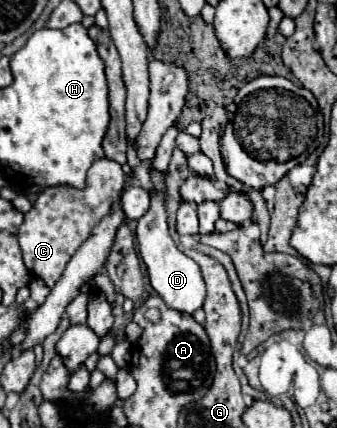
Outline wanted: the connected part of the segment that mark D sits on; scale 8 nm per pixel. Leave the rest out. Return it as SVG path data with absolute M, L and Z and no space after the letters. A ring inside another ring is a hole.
M149 165L149 175L151 175L151 181L155 181L163 187L159 187L157 191L151 193L151 205L149 205L147 213L137 223L135 233L137 233L137 243L139 243L139 255L141 255L143 263L147 265L147 273L149 273L149 281L151 281L153 289L163 297L163 301L177 311L193 313L195 309L199 309L203 305L205 283L203 283L199 265L193 259L189 259L185 253L181 253L169 235L167 207L165 207L165 197L167 197L165 173L159 173L157 169L153 169Z

